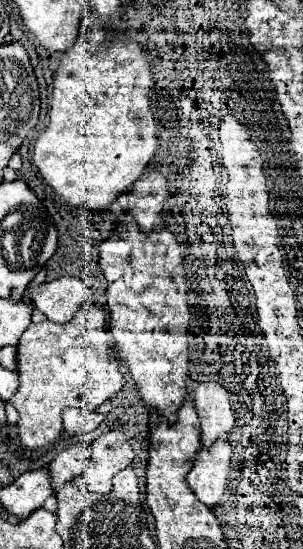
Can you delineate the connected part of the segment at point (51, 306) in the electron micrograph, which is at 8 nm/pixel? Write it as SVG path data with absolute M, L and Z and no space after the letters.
M65 276L41 284L39 292L33 294L33 304L51 322L69 322L73 314L89 302L89 298L91 290L81 278Z

